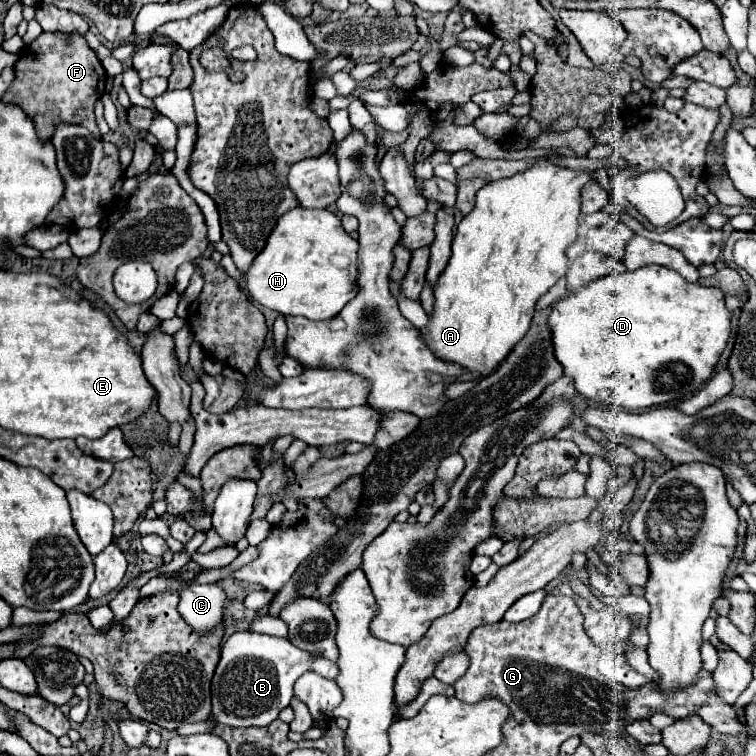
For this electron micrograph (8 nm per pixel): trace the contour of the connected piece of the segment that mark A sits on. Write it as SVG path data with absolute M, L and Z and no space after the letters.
M555 153L541 157L531 169L521 175L491 181L477 193L475 209L463 217L453 239L451 257L441 277L433 285L433 313L419 335L433 355L447 363L457 363L463 373L449 381L477 381L497 369L511 349L525 337L535 303L545 295L559 277L567 271L565 249L579 235L579 191L587 181L593 181L593 173L571 171L547 161Z

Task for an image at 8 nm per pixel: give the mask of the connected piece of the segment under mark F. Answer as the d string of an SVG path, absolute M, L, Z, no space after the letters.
M41 33L35 41L25 45L15 63L15 81L3 95L3 103L17 105L35 123L37 137L49 141L59 123L83 125L101 139L99 127L95 123L95 101L105 93L105 69L99 63L95 51L87 45L83 35L73 35L73 43L65 43L63 33Z

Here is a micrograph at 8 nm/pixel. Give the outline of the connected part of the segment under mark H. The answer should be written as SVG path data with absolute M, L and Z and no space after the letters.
M295 207L281 217L265 249L247 273L247 293L263 307L281 315L301 315L325 321L341 313L357 293L357 241L349 237L341 219L327 209Z

